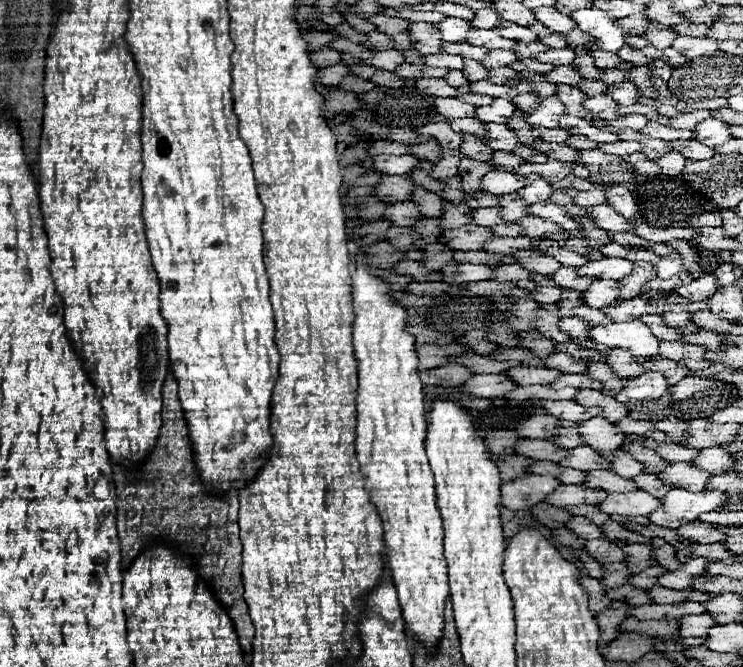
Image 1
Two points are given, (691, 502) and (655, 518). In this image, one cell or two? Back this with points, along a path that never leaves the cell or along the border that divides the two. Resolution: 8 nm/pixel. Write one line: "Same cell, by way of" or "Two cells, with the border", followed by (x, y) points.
Same cell, by way of (657, 518)

